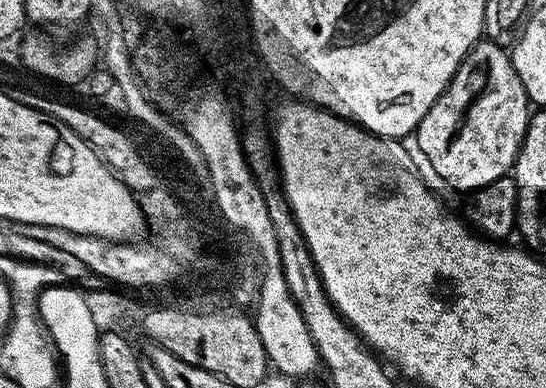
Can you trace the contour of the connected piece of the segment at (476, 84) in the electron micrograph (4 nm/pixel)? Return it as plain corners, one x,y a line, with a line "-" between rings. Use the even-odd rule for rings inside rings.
481,41
468,50
454,77
438,101
430,105
414,132
418,145
434,165
434,173
444,178
449,188
473,193
513,170
530,118
530,100
524,85
521,72
514,69
512,56
505,48
491,41

